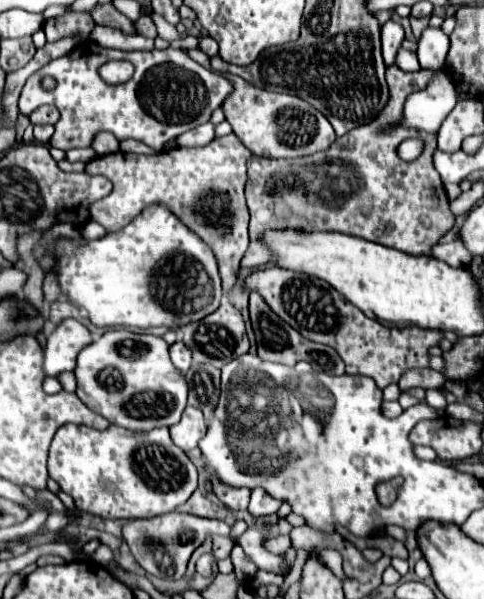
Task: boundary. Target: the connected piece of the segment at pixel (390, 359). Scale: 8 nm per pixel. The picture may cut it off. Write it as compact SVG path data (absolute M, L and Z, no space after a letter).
M266 266L248 274L242 280L242 288L248 292L258 292L266 304L304 338L336 348L346 364L346 374L368 376L378 384L378 388L386 388L388 384L398 382L408 368L426 368L428 350L442 338L438 330L424 330L414 326L398 328L366 318L328 282L302 272Z

